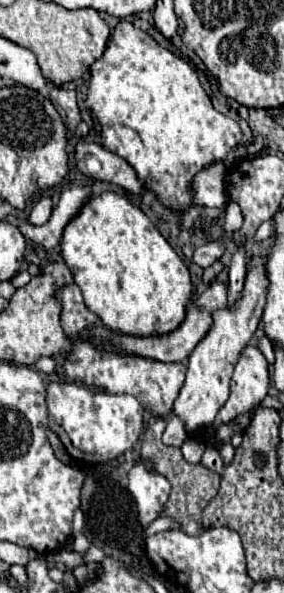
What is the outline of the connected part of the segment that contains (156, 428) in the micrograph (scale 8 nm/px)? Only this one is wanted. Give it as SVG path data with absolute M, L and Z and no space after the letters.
M161 418L153 420L153 424L145 430L143 434L143 442L141 442L141 456L149 458L149 462L155 466L155 470L159 474L163 474L171 484L173 490L169 494L169 500L163 508L163 512L159 512L159 516L169 516L173 520L177 520L181 524L181 530L189 536L197 536L203 532L203 524L201 524L201 514L203 508L211 502L211 498L219 492L219 474L207 470L201 464L189 464L183 460L183 454L179 448L175 446L165 446L161 442L161 434L165 430L165 422Z

